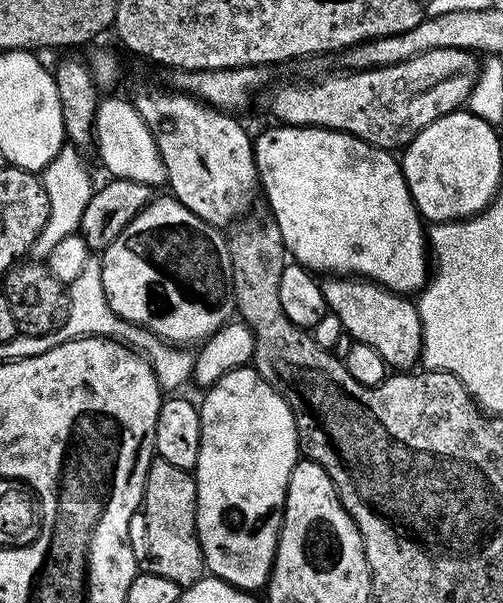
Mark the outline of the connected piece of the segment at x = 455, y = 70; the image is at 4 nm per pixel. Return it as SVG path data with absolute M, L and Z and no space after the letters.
M435 48L394 66L339 70L340 72L334 73L333 76L324 76L313 84L284 84L281 88L273 90L268 108L276 119L273 121L284 126L332 128L335 132L356 136L362 142L373 144L375 148L400 150L423 128L430 126L430 122L467 105L468 96L480 76L481 67L481 61L464 48Z

